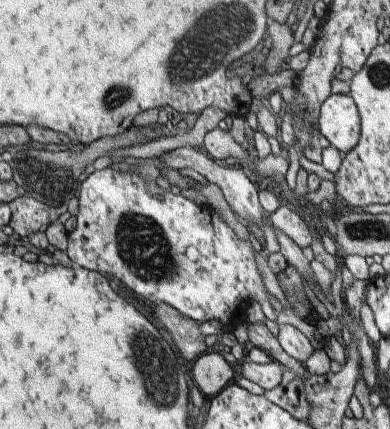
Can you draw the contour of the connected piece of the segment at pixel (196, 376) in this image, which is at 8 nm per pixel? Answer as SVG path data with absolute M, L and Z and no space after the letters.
M210 351L201 354L192 368L194 385L207 396L218 395L233 382L233 368L223 355Z

